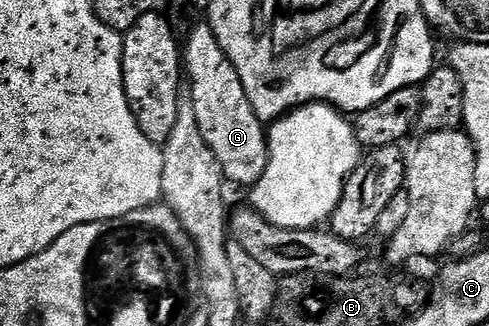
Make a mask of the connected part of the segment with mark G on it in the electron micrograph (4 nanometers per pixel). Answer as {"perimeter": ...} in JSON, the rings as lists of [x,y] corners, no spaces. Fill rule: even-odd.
{"perimeter":[[[209,22],[196,25],[190,32],[190,38],[187,42],[185,40],[184,68],[188,73],[188,92],[193,96],[191,99],[198,125],[212,154],[216,154],[223,176],[231,185],[253,186],[270,161],[268,132],[264,121],[252,108],[236,66],[220,46]]]}

